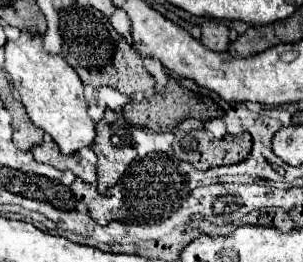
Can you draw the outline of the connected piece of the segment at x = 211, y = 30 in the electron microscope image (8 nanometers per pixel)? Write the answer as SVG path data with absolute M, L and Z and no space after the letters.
M215 19L213 21L205 21L201 25L201 31L203 31L201 43L207 49L211 49L215 53L225 53L227 51L227 47L229 47L229 27L225 23L215 21Z

